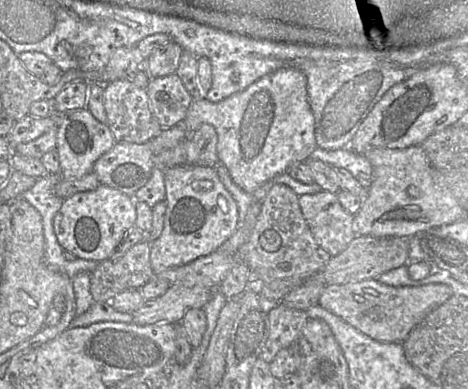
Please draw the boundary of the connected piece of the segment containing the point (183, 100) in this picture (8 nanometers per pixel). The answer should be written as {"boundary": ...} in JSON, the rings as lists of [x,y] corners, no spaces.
{"boundary":[[[176,73],[151,78],[147,93],[151,112],[163,130],[182,124],[193,98]]]}

